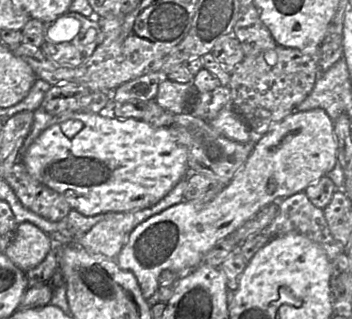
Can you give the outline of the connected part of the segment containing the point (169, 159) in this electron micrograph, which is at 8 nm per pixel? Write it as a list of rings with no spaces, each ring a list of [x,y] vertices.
[[[85,110],[54,117],[55,123],[46,128],[27,148],[21,162],[33,178],[61,194],[71,209],[83,215],[94,216],[151,207],[191,172],[187,147],[179,142],[175,131],[169,127],[153,127],[142,119],[121,119]]]

